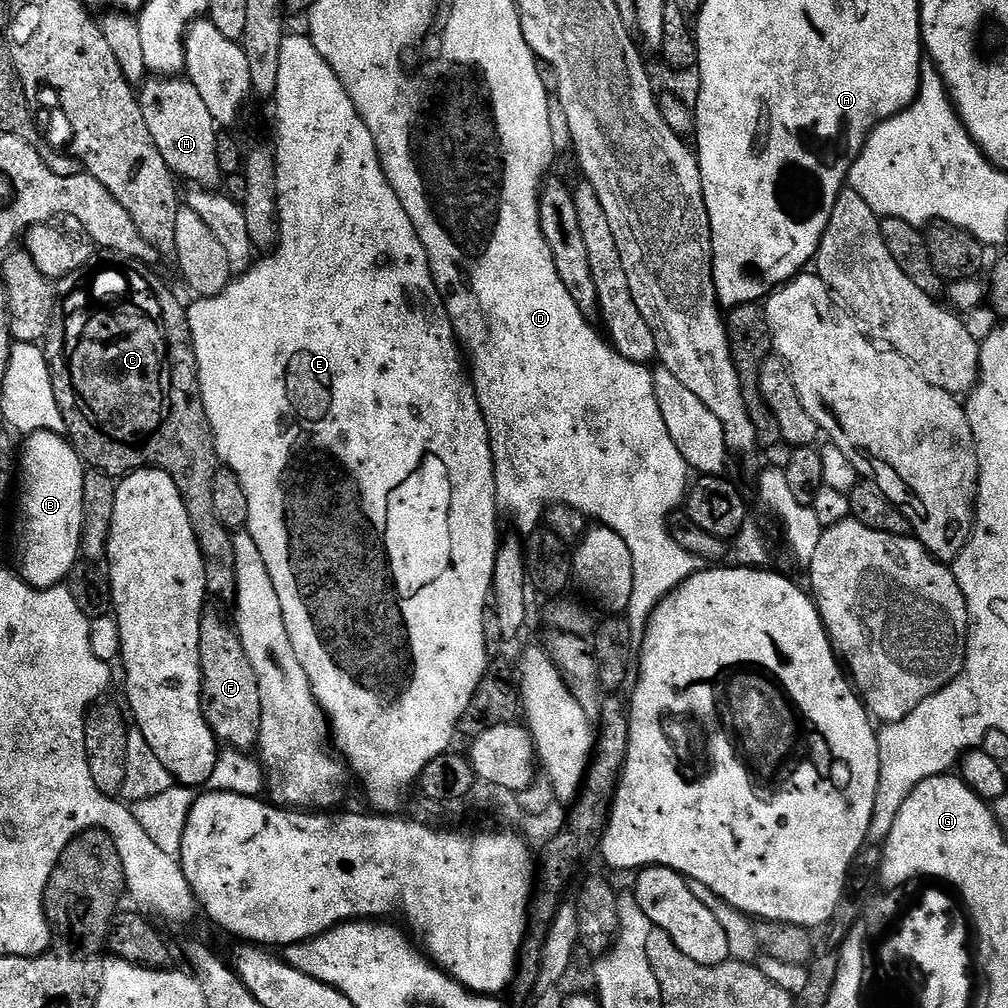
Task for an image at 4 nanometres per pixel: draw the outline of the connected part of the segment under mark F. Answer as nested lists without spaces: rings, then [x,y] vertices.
[[[212,610],[205,611],[200,620],[200,673],[202,674],[202,703],[204,717],[211,726],[217,741],[232,750],[252,750],[257,747],[262,722],[262,702],[258,699],[258,678],[254,678],[254,669],[250,667],[250,658],[246,658],[246,650],[242,650],[242,642],[238,638],[235,627],[228,624]]]

